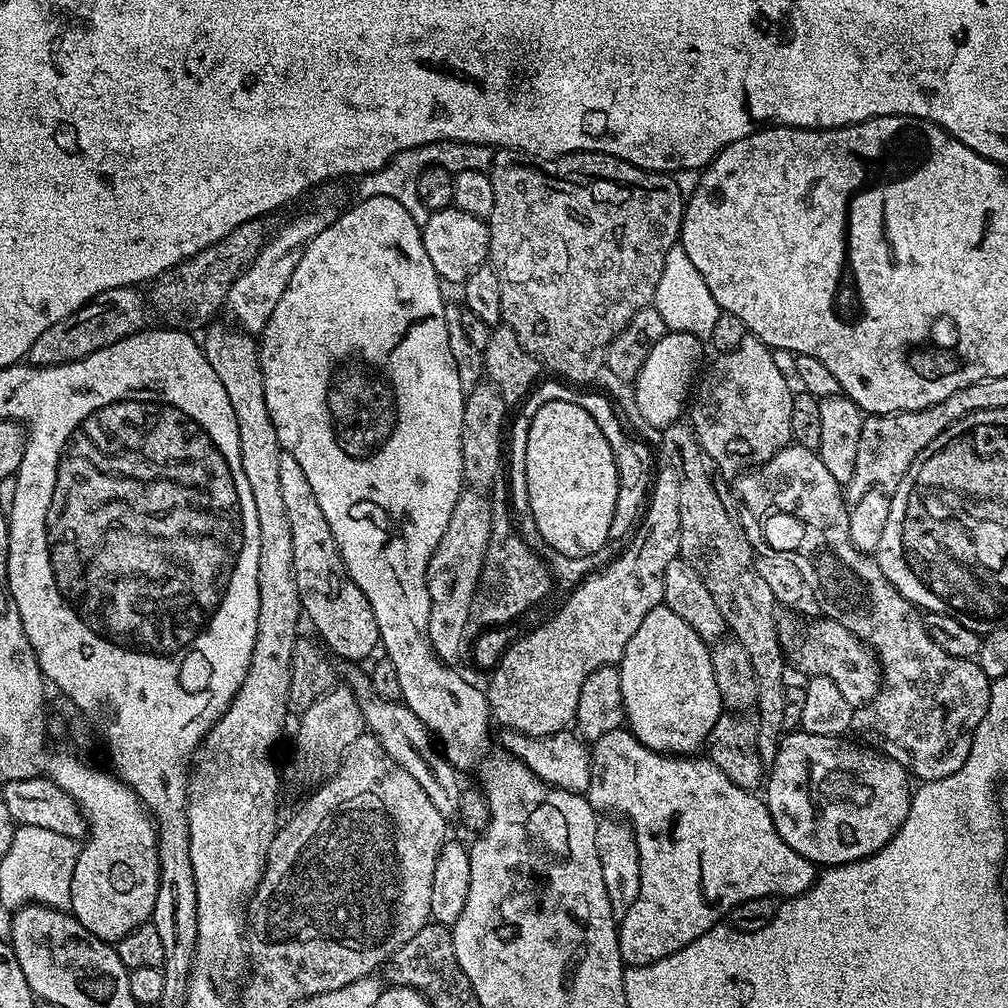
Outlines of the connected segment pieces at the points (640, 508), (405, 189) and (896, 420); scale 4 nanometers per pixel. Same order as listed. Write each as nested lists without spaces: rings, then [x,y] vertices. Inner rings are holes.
[[[588,392],[584,397],[579,397],[578,402],[598,422],[598,430],[606,434],[606,442],[610,442],[610,450],[614,454],[614,462],[618,470],[618,502],[614,502],[614,518],[610,522],[609,541],[614,545],[623,545],[633,535],[634,529],[639,525],[650,499],[650,489],[654,483],[654,467],[652,468],[652,452],[640,440],[635,440],[624,429],[616,408],[604,396],[595,396]]]
[[[435,140],[429,144],[423,144],[410,150],[402,150],[397,156],[392,156],[382,170],[371,172],[368,176],[359,177],[360,196],[365,200],[393,200],[402,202],[406,210],[415,213],[420,208],[418,198],[418,178],[422,170],[430,166],[442,166],[453,174],[462,170],[482,170],[488,172],[492,167],[494,149],[491,144],[471,144],[461,140]]]
[[[982,378],[982,382],[970,382],[970,386],[962,386],[962,390],[954,390],[950,398],[942,398],[942,402],[934,402],[934,406],[926,406],[922,410],[906,410],[891,412],[881,416],[865,415],[862,434],[858,434],[858,454],[854,458],[854,474],[846,485],[846,496],[855,502],[872,489],[891,490],[896,487],[906,470],[954,422],[966,418],[966,414],[978,410],[994,410],[992,404],[1000,404],[1000,380],[998,378]]]

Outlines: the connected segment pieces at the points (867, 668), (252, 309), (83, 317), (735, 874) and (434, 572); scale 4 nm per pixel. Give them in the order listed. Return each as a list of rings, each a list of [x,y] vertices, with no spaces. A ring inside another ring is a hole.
[[[819,618],[820,620],[812,620],[805,628],[799,628],[796,624],[788,624],[779,629],[780,644],[784,648],[784,655],[787,663],[792,664],[800,672],[805,672],[805,677],[825,676],[830,678],[838,690],[842,690],[842,698],[846,698],[846,702],[853,706],[859,706],[870,702],[874,698],[874,694],[878,694],[880,689],[880,663],[876,661],[876,654],[863,644],[858,637],[850,634],[850,630],[846,630],[846,626],[842,626],[842,622],[834,622],[827,618]]]
[[[336,182],[319,185],[314,192],[316,208],[298,213],[285,228],[273,231],[264,241],[258,258],[254,258],[254,262],[238,277],[234,286],[230,286],[226,312],[236,319],[234,324],[239,331],[249,334],[263,333],[266,322],[270,322],[270,314],[274,314],[274,306],[278,306],[278,298],[282,298],[282,290],[290,286],[290,277],[294,274],[294,266],[298,266],[300,261],[301,249],[340,217],[340,186]]]
[[[135,287],[115,288],[98,294],[93,300],[87,300],[78,310],[74,310],[74,314],[62,318],[62,322],[46,326],[46,330],[42,330],[38,338],[34,338],[34,346],[30,346],[27,359],[36,366],[69,364],[86,358],[122,338],[145,331],[149,323],[149,309],[146,307],[145,297],[141,293],[140,297],[136,292],[139,291]]]
[[[623,727],[614,729],[610,734],[604,734],[602,738],[596,740],[591,745],[592,755],[592,781],[587,790],[587,798],[594,806],[604,804],[605,813],[619,814],[627,823],[632,826],[632,833],[636,836],[638,842],[638,854],[640,855],[640,885],[638,886],[638,898],[634,898],[634,906],[624,915],[624,919],[619,921],[618,931],[620,934],[620,956],[623,958],[625,965],[628,966],[646,966],[650,962],[658,962],[678,950],[682,946],[690,946],[694,938],[706,934],[710,929],[717,927],[727,917],[734,906],[746,902],[750,898],[762,898],[770,896],[773,898],[787,898],[802,894],[808,888],[811,888],[818,875],[817,865],[802,858],[793,848],[784,847],[782,834],[772,821],[772,815],[768,809],[767,803],[763,799],[756,797],[755,791],[734,786],[714,762],[700,754],[669,754],[667,752],[655,752],[650,750],[638,738],[633,736],[631,731]]]
[[[480,490],[461,491],[446,525],[446,534],[438,542],[428,567],[428,589],[430,590],[430,644],[443,664],[459,665],[460,655],[465,655],[463,642],[467,615],[471,600],[479,584],[483,558],[490,539],[491,506],[489,497]]]

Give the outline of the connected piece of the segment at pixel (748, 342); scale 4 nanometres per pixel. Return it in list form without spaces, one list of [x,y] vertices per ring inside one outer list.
[[[749,334],[734,350],[721,352],[715,357],[716,361],[709,366],[704,381],[703,376],[699,381],[700,389],[699,384],[695,389],[694,399],[690,404],[690,423],[696,432],[698,442],[706,450],[706,454],[714,458],[714,462],[726,478],[735,478],[753,466],[765,464],[767,460],[774,458],[774,454],[778,454],[778,450],[793,443],[790,410],[794,388],[784,377],[782,370],[778,370],[772,354],[773,349],[762,343],[757,336]]]

